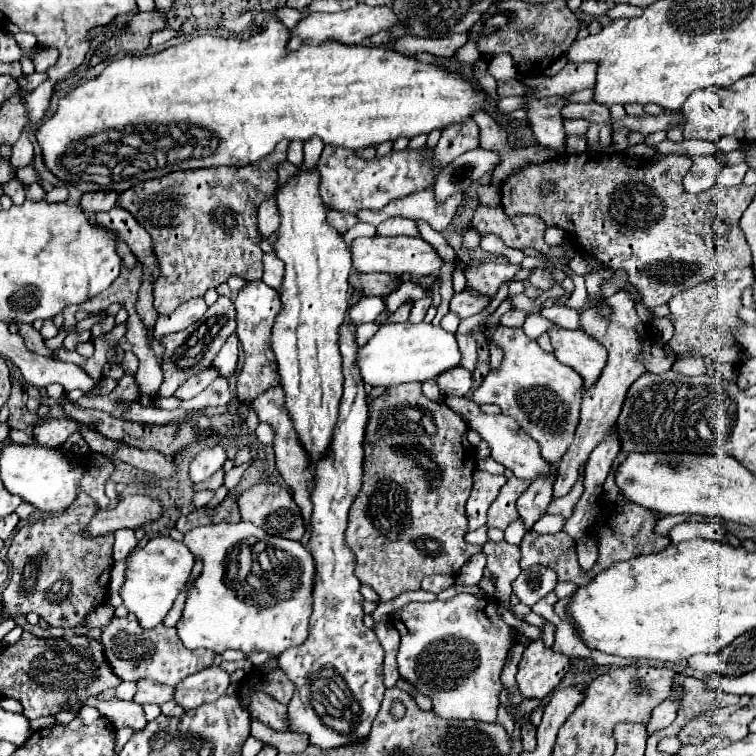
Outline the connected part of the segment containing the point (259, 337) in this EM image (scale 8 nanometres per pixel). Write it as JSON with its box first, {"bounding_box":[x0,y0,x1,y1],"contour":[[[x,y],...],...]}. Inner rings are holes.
{"bounding_box":[234,280,282,402],"contour":[[[254,280],[248,282],[248,286],[236,294],[234,306],[236,306],[236,322],[238,322],[236,334],[244,348],[244,366],[236,374],[234,396],[238,398],[238,402],[252,402],[266,390],[280,386],[278,362],[272,350],[272,326],[282,310],[282,300],[274,288],[266,286],[262,280]]]}

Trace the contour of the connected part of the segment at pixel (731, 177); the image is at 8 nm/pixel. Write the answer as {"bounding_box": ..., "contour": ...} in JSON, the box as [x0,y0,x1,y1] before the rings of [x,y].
{"bounding_box":[718,164,748,186],"contour":[[[746,164],[728,165],[718,174],[718,184],[720,186],[738,186],[744,180],[748,166]]]}

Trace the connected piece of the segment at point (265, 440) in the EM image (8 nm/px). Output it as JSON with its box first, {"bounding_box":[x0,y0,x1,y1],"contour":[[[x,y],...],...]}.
{"bounding_box":[256,424,274,448],"contour":[[[260,424],[260,426],[256,428],[256,436],[258,436],[258,442],[260,442],[262,448],[270,448],[274,434],[272,434],[272,428],[270,428],[268,424]]]}

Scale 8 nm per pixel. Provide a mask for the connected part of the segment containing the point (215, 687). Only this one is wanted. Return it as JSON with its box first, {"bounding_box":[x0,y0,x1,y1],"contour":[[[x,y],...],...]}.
{"bounding_box":[174,666,230,710],"contour":[[[210,666],[202,672],[184,678],[184,682],[180,682],[180,686],[176,686],[174,690],[174,700],[186,710],[198,708],[206,702],[220,698],[228,686],[230,676],[220,666]]]}

